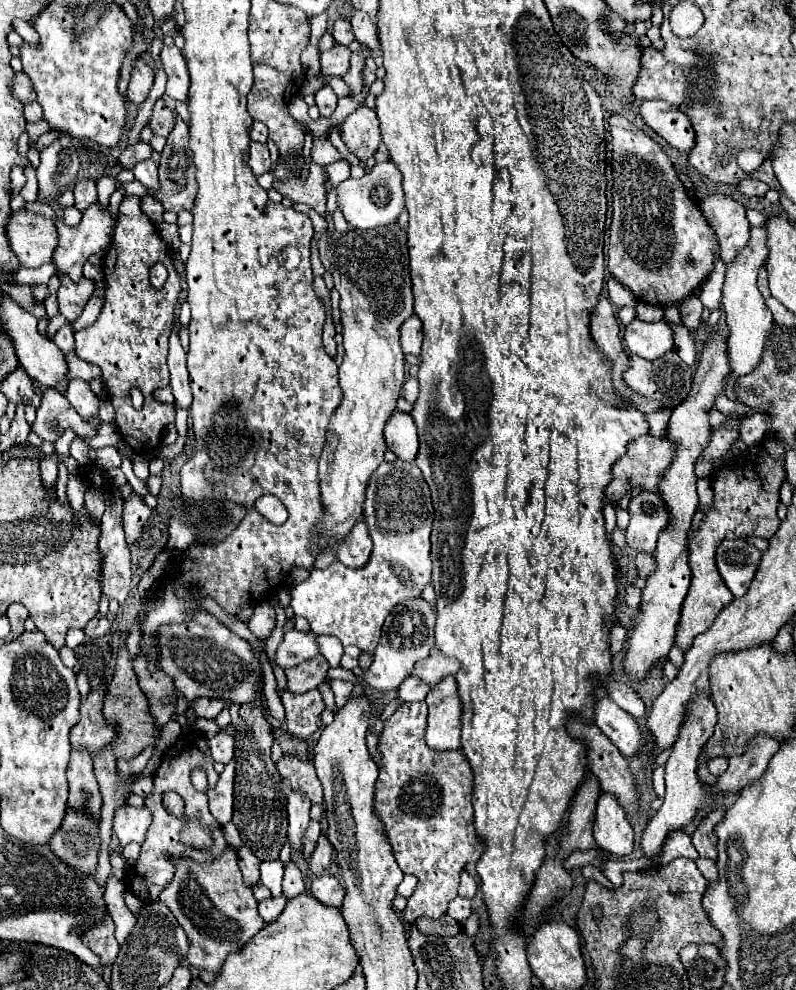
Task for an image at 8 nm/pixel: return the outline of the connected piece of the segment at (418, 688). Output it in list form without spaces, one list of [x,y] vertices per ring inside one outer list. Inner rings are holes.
[[[410,675],[408,679],[404,679],[404,683],[398,687],[398,699],[402,703],[412,703],[412,701],[424,701],[426,693],[428,693],[428,685],[420,683],[418,677]]]

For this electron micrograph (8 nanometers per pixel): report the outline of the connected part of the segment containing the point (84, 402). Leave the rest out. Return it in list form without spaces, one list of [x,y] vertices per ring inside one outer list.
[[[72,379],[68,383],[68,389],[66,389],[66,399],[70,401],[70,405],[82,415],[82,419],[92,419],[98,415],[98,405],[100,405],[100,399],[92,393],[88,381],[84,379]]]

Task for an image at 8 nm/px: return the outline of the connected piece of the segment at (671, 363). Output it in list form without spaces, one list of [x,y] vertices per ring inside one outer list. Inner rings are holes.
[[[676,351],[666,353],[664,357],[656,359],[656,361],[646,361],[642,357],[630,355],[630,367],[628,371],[624,371],[624,383],[628,383],[628,387],[632,387],[636,393],[648,397],[648,399],[656,399],[660,403],[664,403],[666,407],[674,409],[678,403],[682,403],[688,393],[690,393],[690,383],[692,383],[692,367],[688,367],[686,363],[682,365],[682,359],[678,357]]]

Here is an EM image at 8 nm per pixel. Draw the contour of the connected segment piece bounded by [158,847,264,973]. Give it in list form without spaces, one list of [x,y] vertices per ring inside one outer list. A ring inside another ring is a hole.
[[[230,847],[218,859],[208,863],[196,863],[186,855],[176,857],[176,875],[158,895],[158,901],[176,915],[186,931],[190,943],[186,957],[196,969],[218,973],[224,959],[242,949],[248,939],[264,927],[264,919],[260,919],[256,909],[258,901],[254,899],[252,889],[242,881],[236,851]]]

